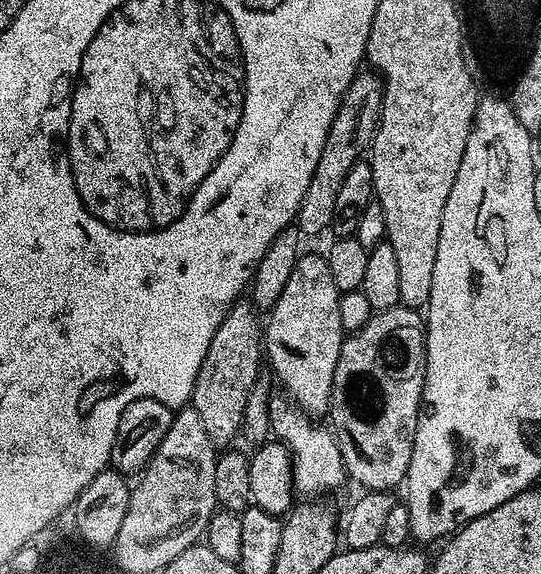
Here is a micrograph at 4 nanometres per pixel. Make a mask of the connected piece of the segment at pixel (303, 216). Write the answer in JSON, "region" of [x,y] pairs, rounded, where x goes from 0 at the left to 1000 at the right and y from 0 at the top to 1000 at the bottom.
{"region":[[[664,125],[647,138],[647,152],[636,160],[625,193],[606,223],[606,237],[599,244],[599,265],[591,265],[591,279],[584,279],[584,300],[577,300],[577,314],[569,314],[569,334],[562,334],[562,348],[551,364],[547,394],[560,409],[588,408],[593,401],[608,402],[617,383],[621,341],[636,321],[636,307],[682,263],[699,228],[699,204],[706,193],[706,146],[697,127]]]}

